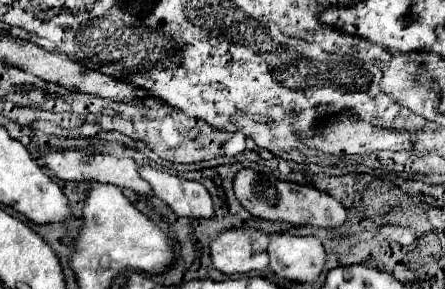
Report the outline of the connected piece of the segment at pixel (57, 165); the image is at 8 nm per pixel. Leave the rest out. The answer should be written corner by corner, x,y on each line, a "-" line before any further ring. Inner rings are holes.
48,148
42,154
42,164
60,180
94,180
94,182
104,182
104,184
114,184
118,188
130,188
142,196
150,194
150,186
148,182
144,182
138,176
138,164
130,158
114,158
114,156
102,156
102,154
88,154
88,152
80,152
74,148
68,150
56,150
56,148

